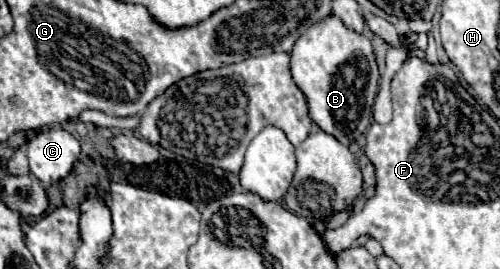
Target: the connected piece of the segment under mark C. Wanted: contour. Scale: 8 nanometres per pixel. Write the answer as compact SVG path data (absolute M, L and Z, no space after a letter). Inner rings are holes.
M43 127L27 143L31 173L45 185L57 183L71 171L73 163L79 157L79 151L79 141L63 127Z

